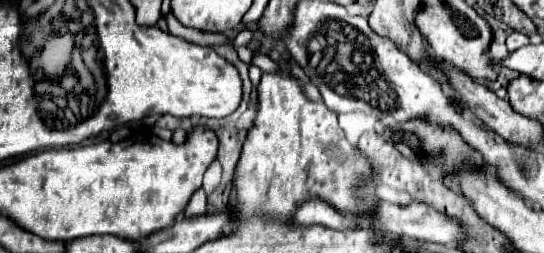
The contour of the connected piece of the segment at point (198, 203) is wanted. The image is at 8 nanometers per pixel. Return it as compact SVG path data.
M198 190L198 192L192 196L192 200L188 202L184 216L200 216L200 214L204 214L204 212L206 212L206 194L204 194L204 190Z

